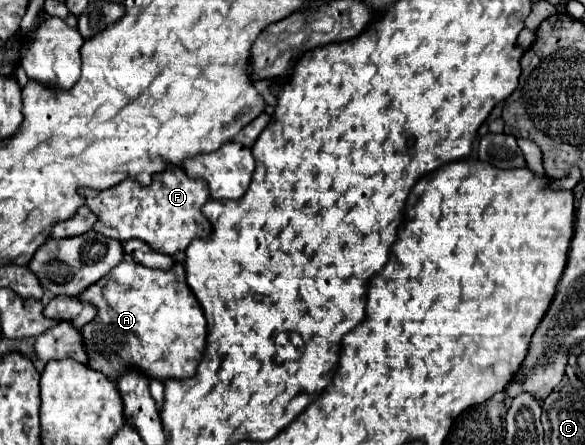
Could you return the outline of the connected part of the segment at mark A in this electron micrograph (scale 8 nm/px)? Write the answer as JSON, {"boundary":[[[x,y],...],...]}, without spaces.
{"boundary":[[[125,256],[101,282],[79,296],[97,306],[93,322],[81,328],[89,350],[89,366],[117,380],[125,368],[139,368],[149,378],[191,378],[205,352],[207,324],[203,308],[185,280],[185,268],[175,262],[171,270],[145,268]]]}

